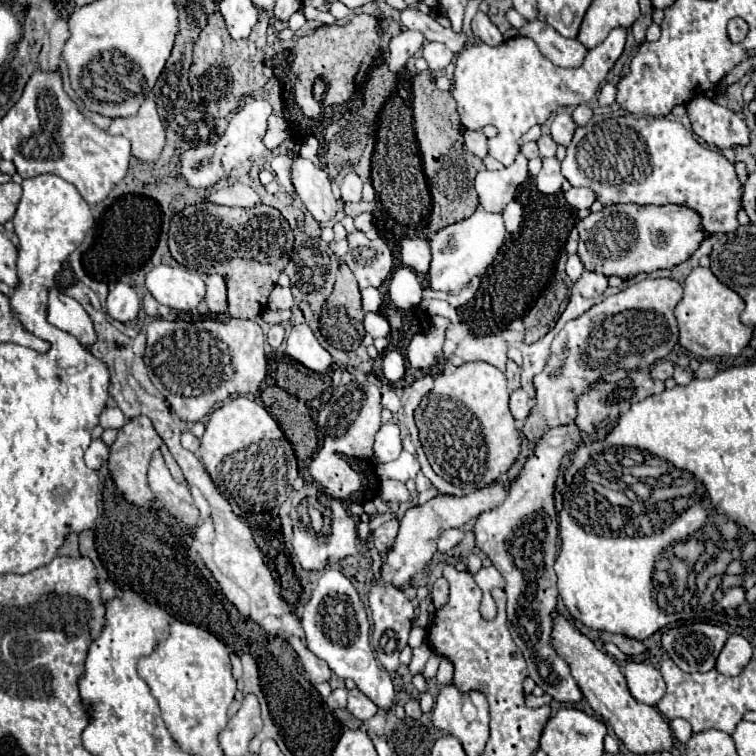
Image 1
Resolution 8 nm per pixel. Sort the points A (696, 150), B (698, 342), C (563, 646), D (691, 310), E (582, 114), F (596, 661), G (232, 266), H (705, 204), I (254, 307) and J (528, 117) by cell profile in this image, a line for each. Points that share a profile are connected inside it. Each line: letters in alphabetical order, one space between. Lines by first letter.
A H
B D
C F
E
G I
J

